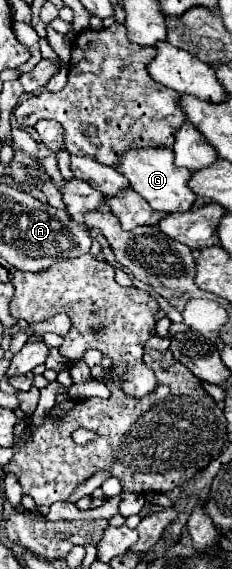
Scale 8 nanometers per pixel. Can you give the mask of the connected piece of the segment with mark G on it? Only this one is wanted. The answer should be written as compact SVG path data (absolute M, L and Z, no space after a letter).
M146 146L130 148L120 156L116 170L130 180L132 190L136 190L154 210L168 212L168 214L170 212L184 212L196 200L196 194L190 192L190 188L186 186L192 172L186 168L174 166L172 148L146 148Z

